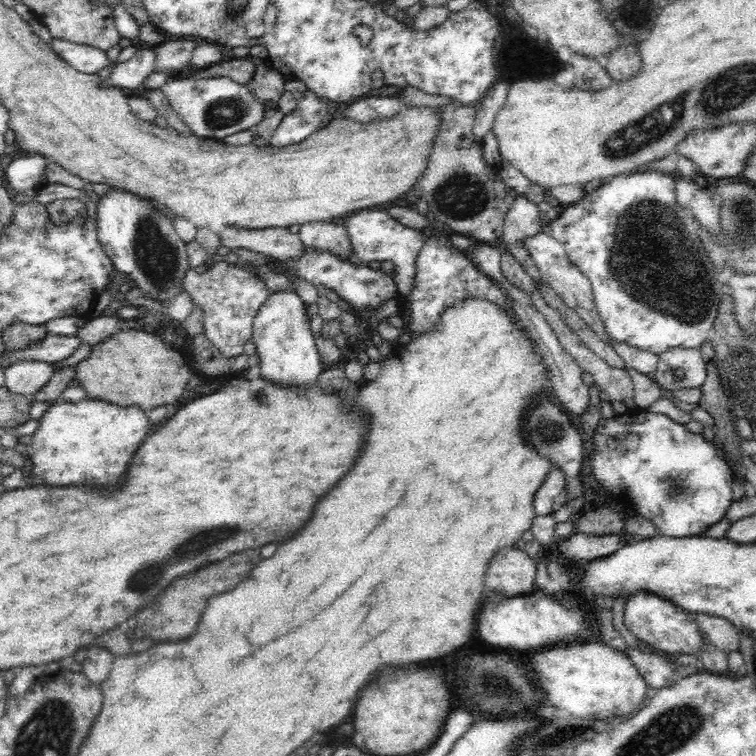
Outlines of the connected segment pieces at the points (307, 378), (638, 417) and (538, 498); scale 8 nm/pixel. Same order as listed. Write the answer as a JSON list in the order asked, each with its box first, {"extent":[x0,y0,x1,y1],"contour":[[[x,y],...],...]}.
[{"extent":[252,289,324,389],"contour":[[[293,289],[271,293],[253,322],[252,341],[256,345],[255,354],[259,357],[260,377],[296,389],[303,389],[320,380],[324,366],[310,322],[307,306]]]},{"extent":[586,409,734,538],"contour":[[[638,409],[635,412],[616,414],[611,418],[603,417],[600,419],[600,422],[598,422],[590,443],[595,446],[595,452],[590,453],[590,456],[586,456],[588,458],[589,470],[591,470],[589,473],[594,474],[594,478],[596,478],[600,486],[602,486],[606,492],[610,493],[612,498],[618,498],[628,507],[634,506],[634,508],[636,508],[636,514],[651,520],[657,528],[657,536],[670,538],[700,537],[700,534],[704,534],[710,526],[714,526],[716,522],[720,522],[720,520],[725,518],[726,511],[730,508],[732,500],[734,500],[734,498],[732,498],[734,475],[732,475],[730,465],[722,459],[717,448],[715,448],[713,444],[710,444],[706,438],[702,437],[701,433],[690,432],[685,424],[676,423],[672,421],[672,418],[664,414]]]},{"extent":[534,465,566,515],"contour":[[[554,465],[548,472],[546,480],[534,495],[534,511],[536,511],[536,515],[553,514],[562,501],[564,486],[566,486],[564,471]]]}]

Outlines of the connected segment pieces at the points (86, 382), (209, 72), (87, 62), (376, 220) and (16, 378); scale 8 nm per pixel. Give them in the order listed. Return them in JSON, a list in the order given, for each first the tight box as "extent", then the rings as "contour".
[{"extent":[74,329,192,412],"contour":[[[140,329],[118,330],[104,342],[92,345],[90,356],[80,361],[74,369],[76,369],[75,383],[84,388],[88,399],[108,401],[121,407],[137,406],[145,412],[180,400],[192,376],[189,362],[186,362],[186,358],[182,357],[178,350],[169,349],[159,336]]]},{"extent":[176,57,254,84],"contour":[[[235,57],[229,59],[228,61],[223,61],[221,63],[210,65],[209,67],[198,69],[191,68],[182,70],[177,74],[176,77],[219,77],[227,76],[228,78],[238,81],[238,83],[247,84],[248,80],[254,76],[254,63],[249,57]]]},{"extent":[52,39,116,74],"contour":[[[52,39],[52,50],[68,65],[74,67],[78,72],[94,74],[100,72],[102,68],[113,66],[116,62],[110,61],[106,51],[92,47],[68,42],[60,39]]]},{"extent":[344,208,428,298],"contour":[[[372,208],[356,211],[354,216],[348,217],[344,227],[348,230],[353,252],[362,263],[372,262],[372,260],[380,262],[390,260],[394,264],[393,279],[397,284],[397,290],[401,298],[408,298],[416,274],[416,258],[420,255],[428,234],[398,223],[388,215],[386,210],[372,210]]]},{"extent":[4,361,54,399],"contour":[[[16,361],[4,370],[4,387],[10,389],[14,394],[22,394],[32,399],[34,394],[42,390],[42,386],[46,386],[54,371],[54,367],[47,362]]]}]

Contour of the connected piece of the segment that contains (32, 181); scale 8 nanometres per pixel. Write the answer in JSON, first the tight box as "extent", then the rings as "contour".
{"extent":[6,153,48,193],"contour":[[[38,153],[15,157],[6,168],[6,180],[17,193],[37,189],[40,178],[45,175],[48,162],[46,157]]]}

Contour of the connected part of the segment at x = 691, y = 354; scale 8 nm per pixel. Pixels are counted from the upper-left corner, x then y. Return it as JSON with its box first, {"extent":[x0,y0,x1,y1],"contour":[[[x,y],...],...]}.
{"extent":[649,348,707,395],"contour":[[[672,348],[658,356],[657,368],[649,376],[666,395],[670,395],[678,388],[702,386],[707,376],[707,364],[700,349]]]}

